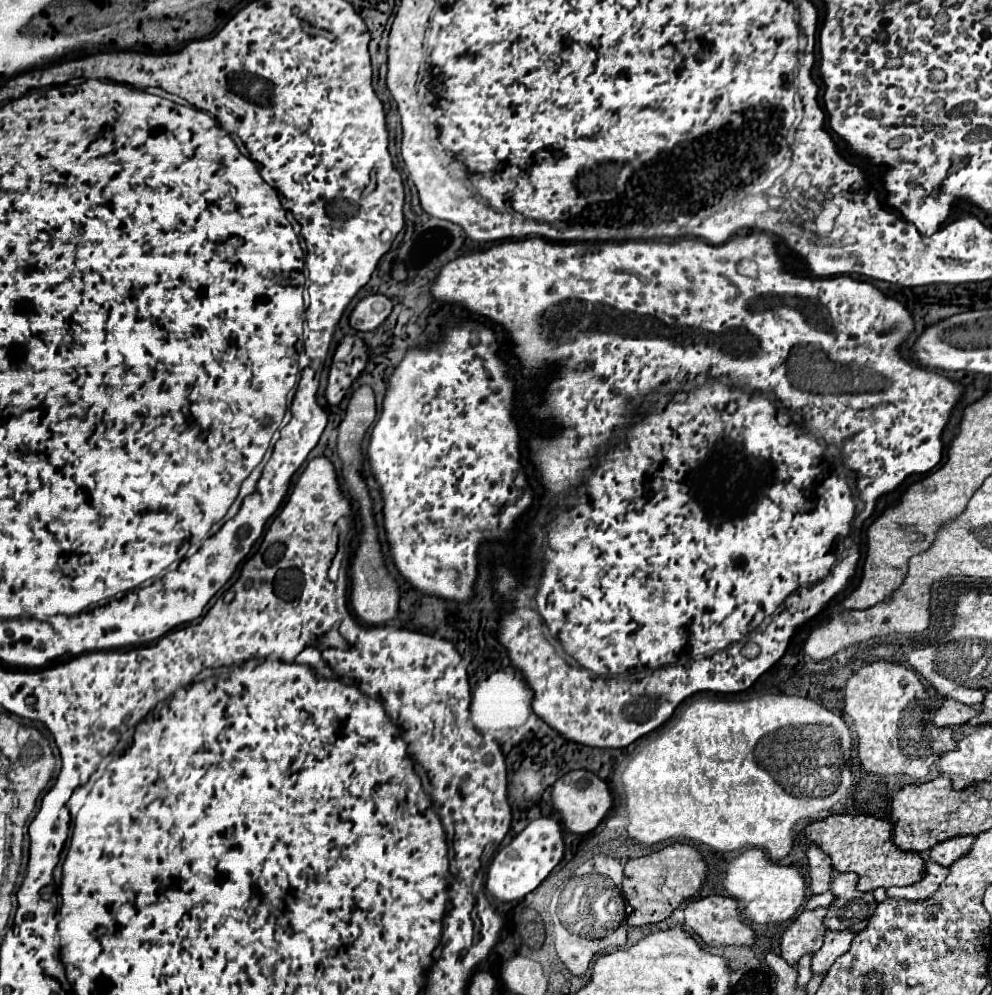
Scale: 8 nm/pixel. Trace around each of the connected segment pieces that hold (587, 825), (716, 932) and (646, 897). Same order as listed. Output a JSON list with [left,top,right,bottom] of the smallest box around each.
[[551,770,613,834],[685,896,755,946],[623,844,707,926]]

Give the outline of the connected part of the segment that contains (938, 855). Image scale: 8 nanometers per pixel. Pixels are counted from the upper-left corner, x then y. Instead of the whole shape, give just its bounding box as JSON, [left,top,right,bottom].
[929,836,973,866]

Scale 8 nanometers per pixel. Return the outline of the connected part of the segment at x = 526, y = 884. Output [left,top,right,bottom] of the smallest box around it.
[485,818,563,902]

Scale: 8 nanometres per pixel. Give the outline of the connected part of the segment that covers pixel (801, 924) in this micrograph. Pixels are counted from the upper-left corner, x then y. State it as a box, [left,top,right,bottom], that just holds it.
[779,908,827,966]

